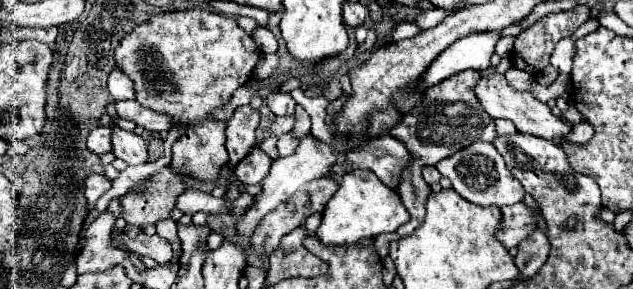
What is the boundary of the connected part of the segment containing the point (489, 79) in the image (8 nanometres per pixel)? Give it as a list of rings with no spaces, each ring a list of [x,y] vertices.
[[[486,74],[480,78],[480,82],[476,84],[476,96],[480,100],[480,104],[484,106],[484,110],[488,112],[490,118],[508,118],[516,124],[516,130],[518,132],[524,132],[524,134],[534,134],[534,136],[540,136],[540,138],[546,138],[558,146],[562,144],[570,144],[566,140],[566,136],[572,132],[572,124],[566,122],[564,118],[558,118],[550,112],[550,108],[542,102],[538,102],[532,94],[528,92],[516,92],[508,80],[504,78],[504,74]]]

